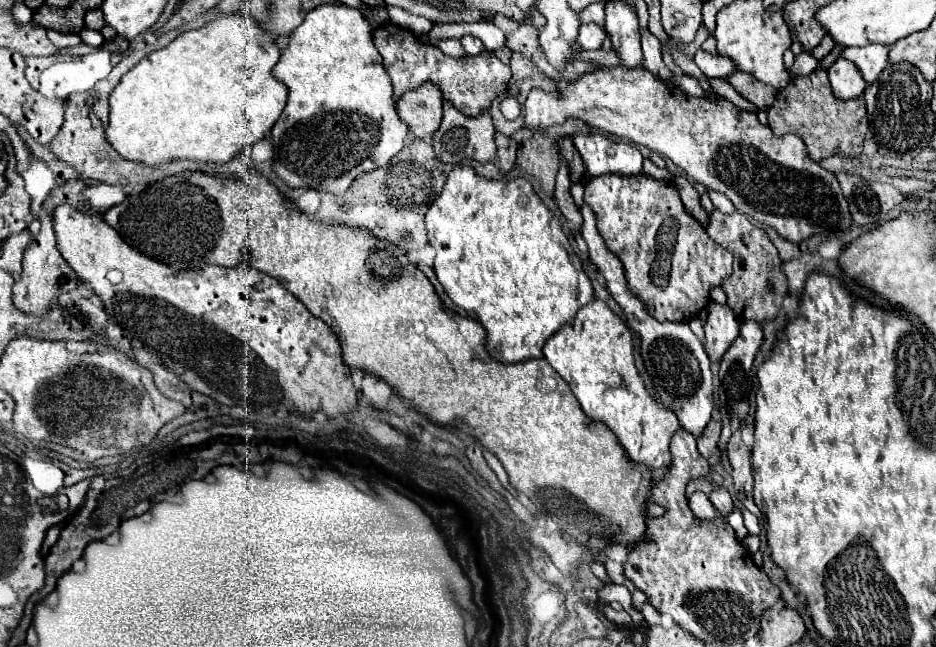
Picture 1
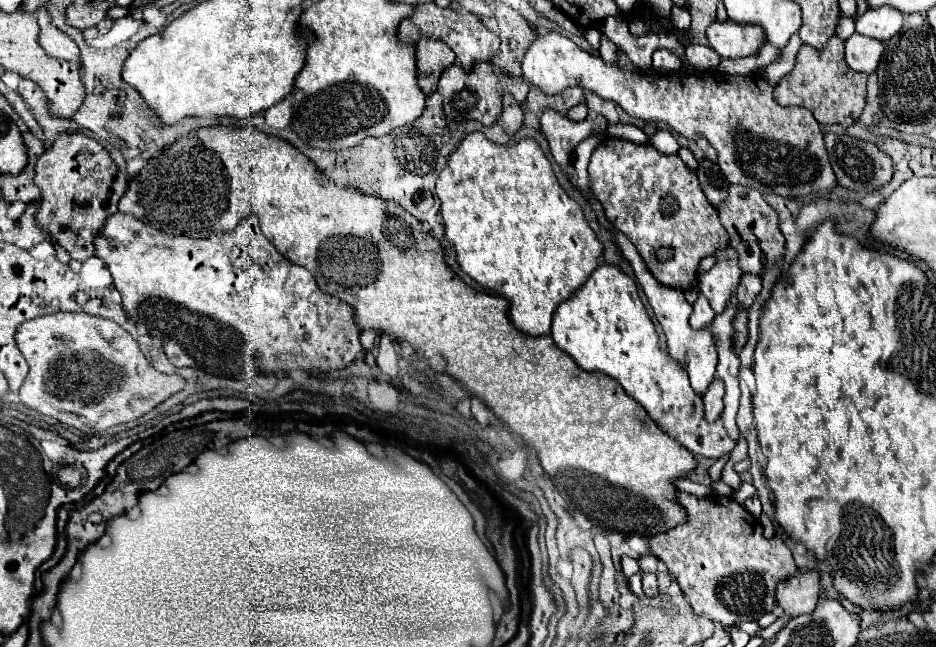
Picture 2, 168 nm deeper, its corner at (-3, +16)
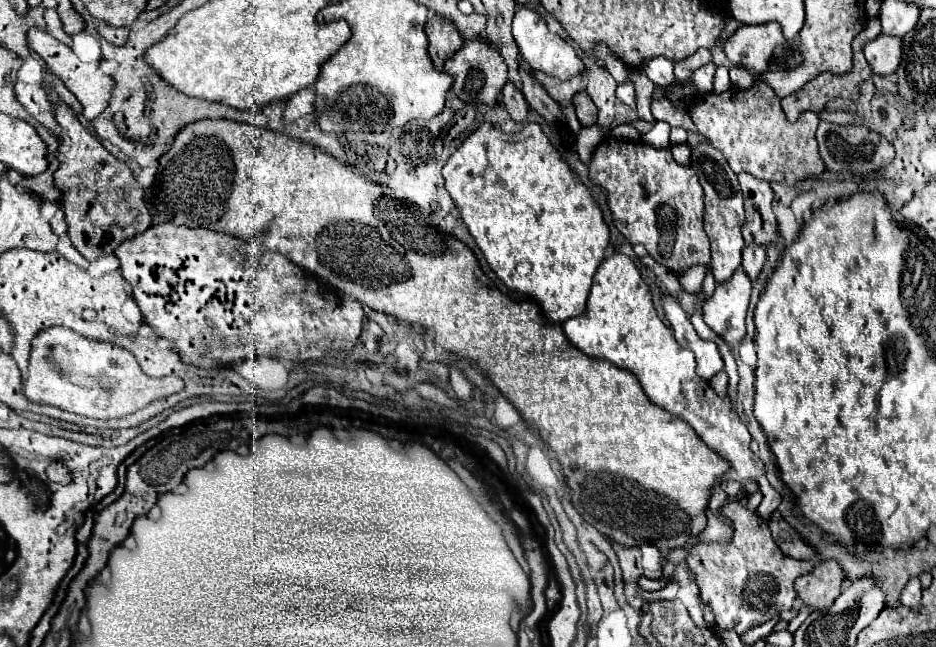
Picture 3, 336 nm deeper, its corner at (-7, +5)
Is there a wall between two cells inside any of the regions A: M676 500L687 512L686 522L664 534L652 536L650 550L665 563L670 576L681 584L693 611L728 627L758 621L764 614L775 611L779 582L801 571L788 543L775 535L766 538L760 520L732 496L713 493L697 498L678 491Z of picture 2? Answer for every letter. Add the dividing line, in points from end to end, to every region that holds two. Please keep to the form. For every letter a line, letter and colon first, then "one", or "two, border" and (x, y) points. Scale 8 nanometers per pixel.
A: one

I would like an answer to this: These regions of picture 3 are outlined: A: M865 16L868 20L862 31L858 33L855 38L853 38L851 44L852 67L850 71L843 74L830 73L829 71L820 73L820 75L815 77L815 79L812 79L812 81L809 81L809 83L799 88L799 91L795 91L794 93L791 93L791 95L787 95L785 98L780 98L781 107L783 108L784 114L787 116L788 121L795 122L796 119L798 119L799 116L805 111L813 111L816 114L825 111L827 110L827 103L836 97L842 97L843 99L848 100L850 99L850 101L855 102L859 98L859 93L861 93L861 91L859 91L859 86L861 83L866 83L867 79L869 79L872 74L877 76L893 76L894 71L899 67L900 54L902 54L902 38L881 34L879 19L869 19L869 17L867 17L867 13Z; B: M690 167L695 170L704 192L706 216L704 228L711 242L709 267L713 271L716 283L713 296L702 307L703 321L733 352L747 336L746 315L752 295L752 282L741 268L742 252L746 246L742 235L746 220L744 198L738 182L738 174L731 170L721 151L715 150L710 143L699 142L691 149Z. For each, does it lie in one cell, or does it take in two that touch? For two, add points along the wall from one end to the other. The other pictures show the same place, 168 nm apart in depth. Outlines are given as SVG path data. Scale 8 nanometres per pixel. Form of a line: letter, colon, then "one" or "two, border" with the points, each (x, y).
A: two, border (880, 34), (869, 40), (862, 47), (863, 57), (872, 73)
B: two, border (740, 268), (725, 282), (716, 286)

